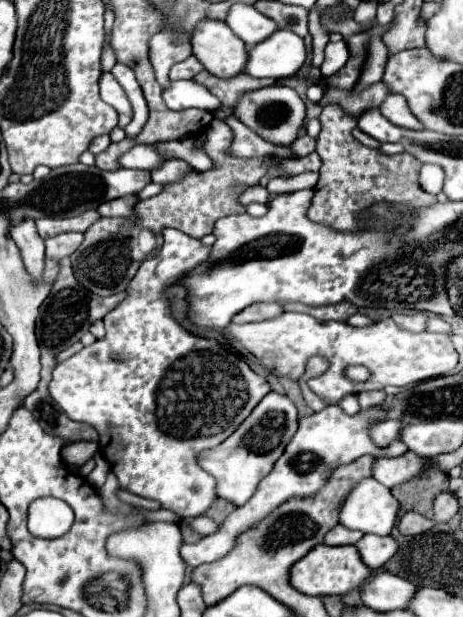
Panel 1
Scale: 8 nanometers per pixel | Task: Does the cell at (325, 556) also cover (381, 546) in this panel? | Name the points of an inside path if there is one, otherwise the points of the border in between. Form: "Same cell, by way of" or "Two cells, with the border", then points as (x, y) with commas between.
Two cells, with the border (355, 544), (355, 547), (357, 547), (359, 553), (361, 554), (361, 559), (364, 562), (366, 562), (366, 564), (374, 572)

